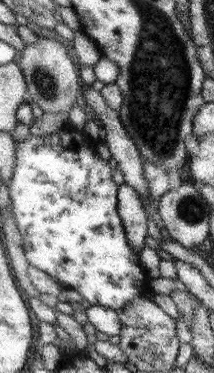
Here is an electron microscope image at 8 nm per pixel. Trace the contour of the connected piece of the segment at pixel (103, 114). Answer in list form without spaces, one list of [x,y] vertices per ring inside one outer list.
[[[91,86],[82,91],[82,98],[86,106],[94,112],[94,118],[102,124],[104,139],[109,148],[109,161],[123,176],[123,183],[133,188],[142,198],[149,200],[146,181],[143,177],[143,161],[137,153],[136,145],[129,139],[123,124],[119,121],[117,111],[112,110],[100,94],[99,90]]]

